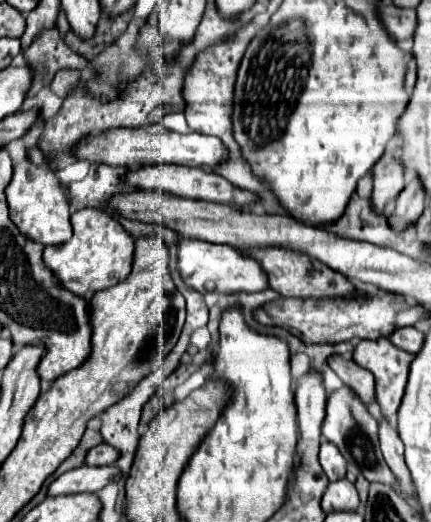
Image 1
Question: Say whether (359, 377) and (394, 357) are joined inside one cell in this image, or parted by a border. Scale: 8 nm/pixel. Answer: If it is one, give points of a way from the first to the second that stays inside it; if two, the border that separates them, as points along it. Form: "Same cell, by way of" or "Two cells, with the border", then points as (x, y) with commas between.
Two cells, with the border (351, 357), (353, 361), (356, 362), (356, 364), (358, 364), (358, 366), (366, 368), (366, 370), (370, 370), (370, 372), (374, 375), (376, 406)

